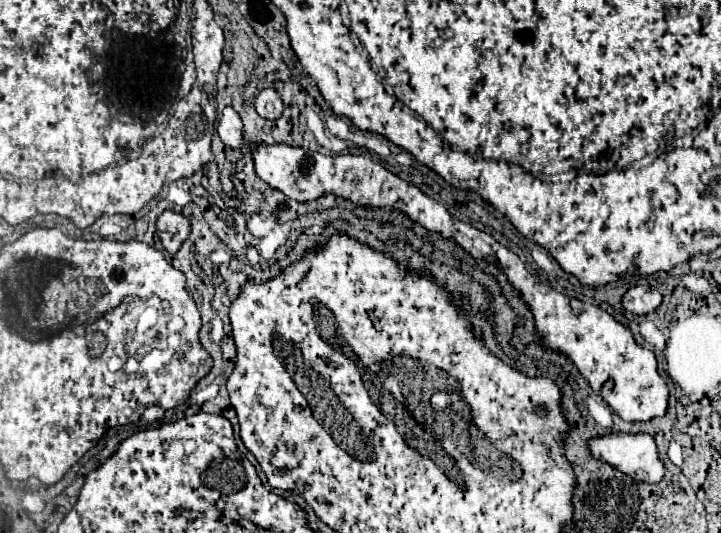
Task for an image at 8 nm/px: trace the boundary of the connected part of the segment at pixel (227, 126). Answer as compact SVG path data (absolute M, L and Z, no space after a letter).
M232 108L222 110L222 116L218 120L218 128L216 130L218 130L218 134L220 134L220 138L222 138L222 142L226 146L228 144L232 148L242 146L242 120L240 120L236 110L232 110Z

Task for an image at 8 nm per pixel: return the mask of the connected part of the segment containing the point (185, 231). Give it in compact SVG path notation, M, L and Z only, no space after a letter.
M166 210L158 218L156 232L160 236L160 242L162 242L164 250L168 250L170 254L174 254L174 252L180 250L182 242L188 238L188 234L190 234L190 222L182 214Z

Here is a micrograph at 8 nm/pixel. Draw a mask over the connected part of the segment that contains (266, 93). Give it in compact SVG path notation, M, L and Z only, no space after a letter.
M262 90L258 96L256 96L256 112L264 118L276 118L282 114L282 100L278 96L276 90Z

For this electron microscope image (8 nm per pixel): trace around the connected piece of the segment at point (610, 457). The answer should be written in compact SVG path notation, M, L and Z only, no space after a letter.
M608 434L592 438L590 450L596 458L602 458L638 482L656 484L664 478L666 468L658 458L650 434Z

